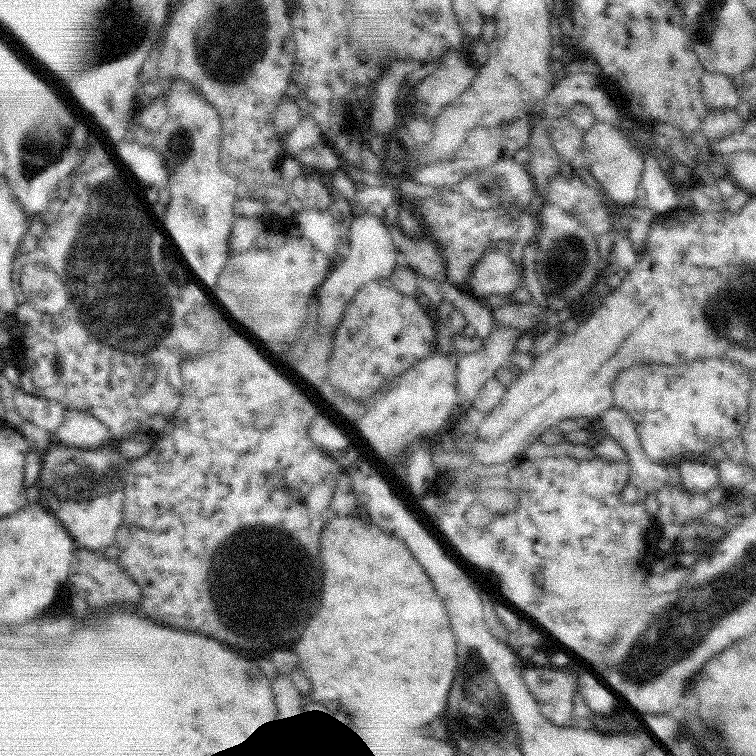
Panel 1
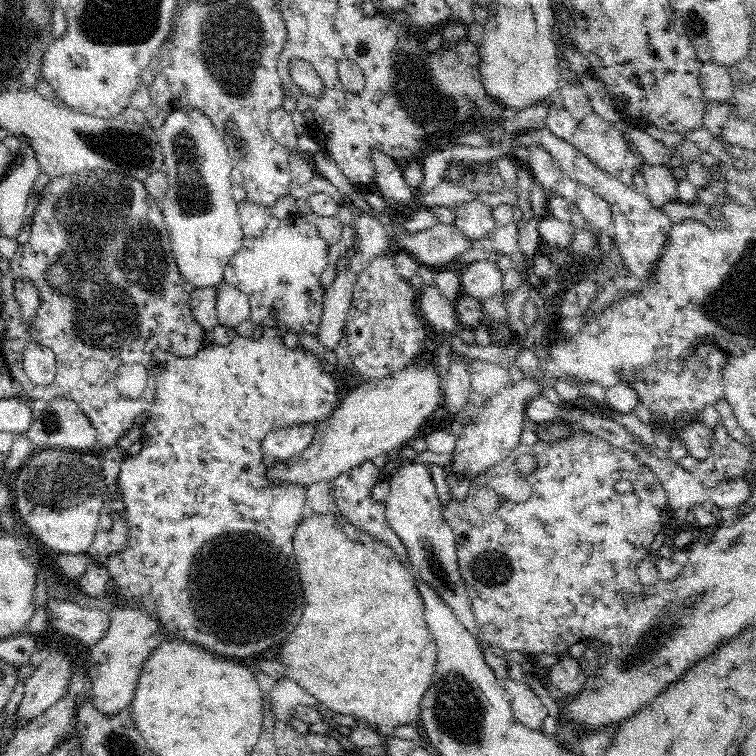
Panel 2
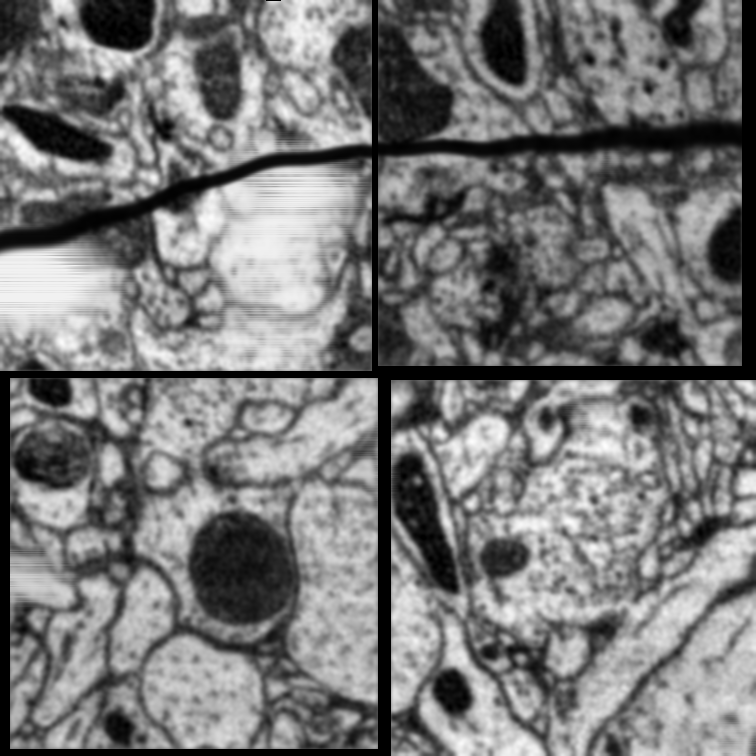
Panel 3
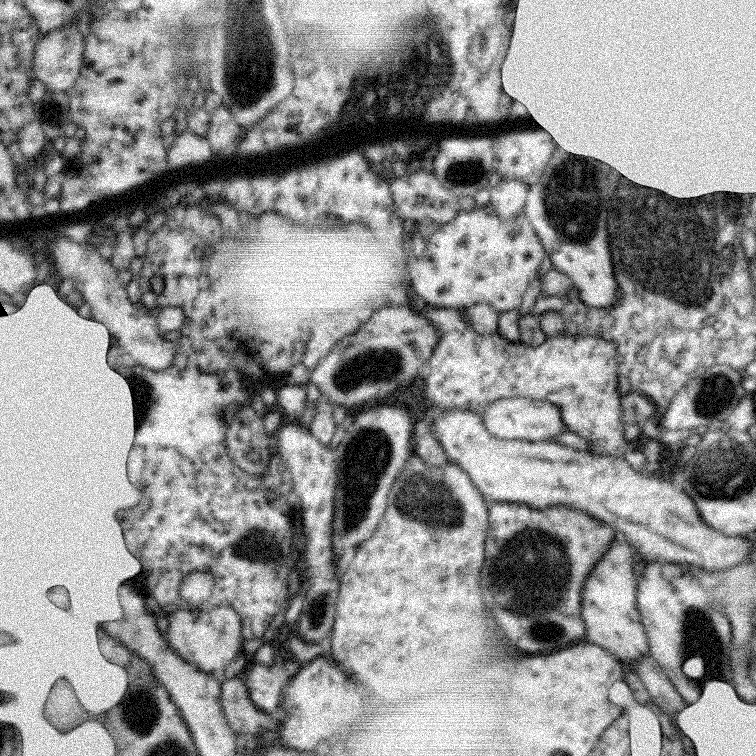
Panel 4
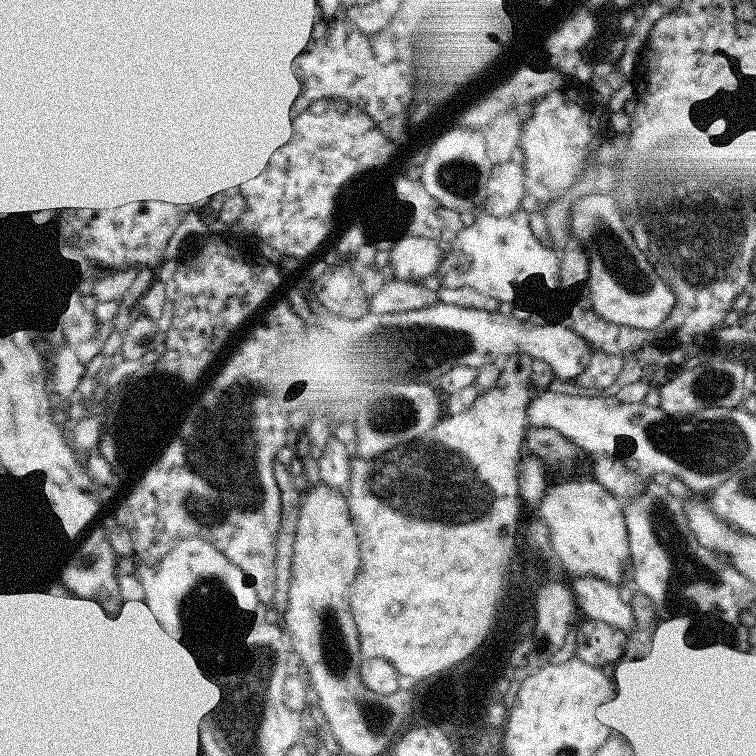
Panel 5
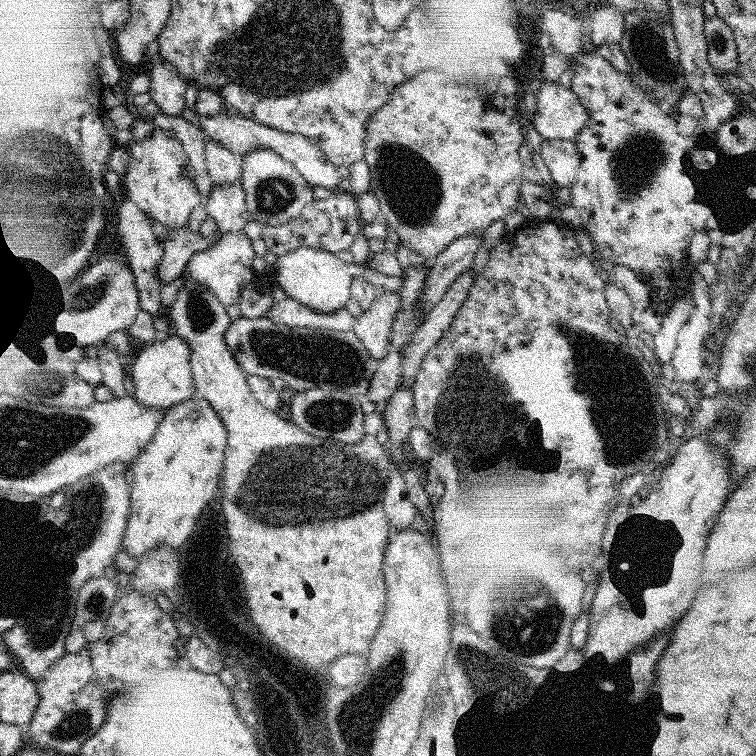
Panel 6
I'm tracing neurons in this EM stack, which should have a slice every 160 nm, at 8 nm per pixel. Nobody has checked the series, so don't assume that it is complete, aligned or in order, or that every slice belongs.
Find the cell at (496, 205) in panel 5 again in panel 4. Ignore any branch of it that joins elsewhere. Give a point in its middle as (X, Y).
(508, 199)

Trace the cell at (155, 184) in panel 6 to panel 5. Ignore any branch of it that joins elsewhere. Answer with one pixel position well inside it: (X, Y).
(553, 143)

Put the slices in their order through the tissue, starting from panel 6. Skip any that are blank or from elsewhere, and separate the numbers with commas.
6, 5, 4, 3, 2, 1

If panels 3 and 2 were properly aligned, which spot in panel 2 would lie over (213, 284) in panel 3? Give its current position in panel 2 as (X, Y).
(221, 303)

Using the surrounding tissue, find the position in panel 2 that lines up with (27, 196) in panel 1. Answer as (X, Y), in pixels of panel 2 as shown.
(16, 206)

